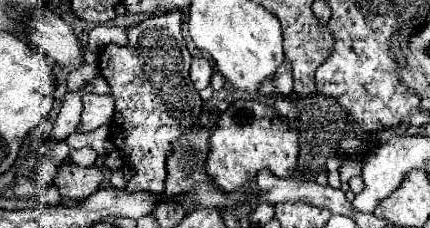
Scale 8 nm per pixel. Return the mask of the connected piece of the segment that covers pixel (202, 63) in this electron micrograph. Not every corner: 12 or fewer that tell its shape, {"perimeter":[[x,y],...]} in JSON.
{"perimeter":[[194,58],[190,80],[196,90],[210,84],[212,62]]}

